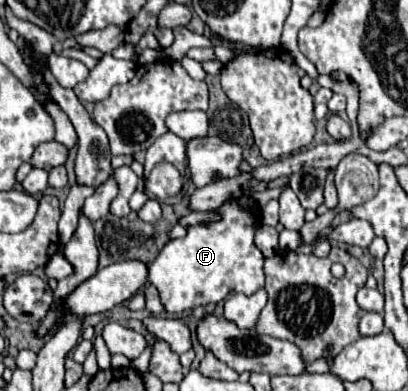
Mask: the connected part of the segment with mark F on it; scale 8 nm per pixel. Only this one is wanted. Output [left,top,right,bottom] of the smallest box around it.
[149,196,265,314]

